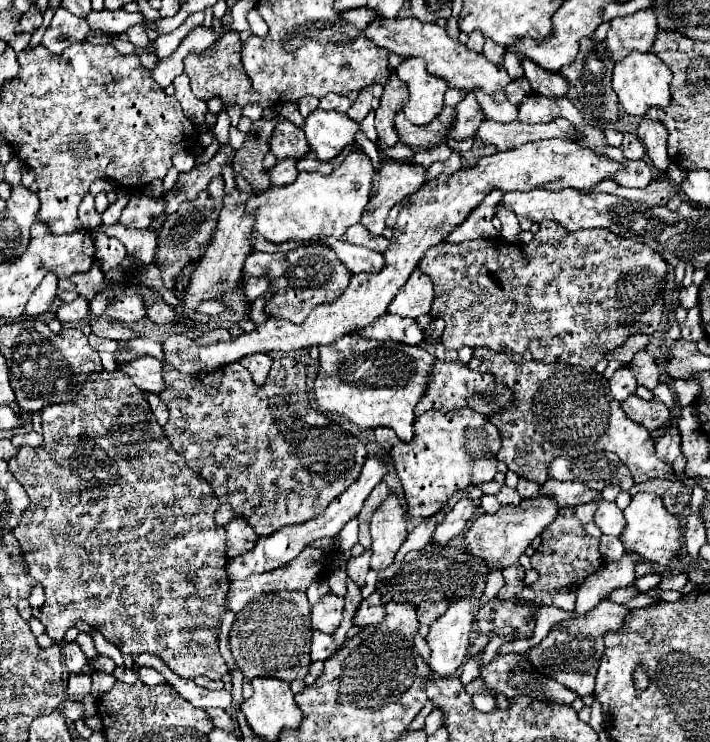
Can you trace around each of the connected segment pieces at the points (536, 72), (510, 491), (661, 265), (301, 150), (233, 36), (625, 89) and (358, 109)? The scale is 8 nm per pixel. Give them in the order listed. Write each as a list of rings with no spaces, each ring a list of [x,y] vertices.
[[[523,60],[523,70],[525,70],[525,78],[529,80],[533,92],[551,96],[551,98],[567,96],[569,84],[567,80],[563,80],[563,76],[557,76],[553,72],[543,72],[543,68],[539,68],[537,64],[531,64],[529,60]]]
[[[503,486],[503,488],[497,492],[497,498],[499,498],[501,506],[505,506],[505,504],[515,506],[515,504],[519,504],[519,502],[521,502],[519,492],[517,492],[515,488],[509,488],[509,486]]]
[[[543,220],[529,244],[511,246],[499,242],[499,238],[471,240],[457,246],[439,242],[425,252],[417,268],[433,280],[435,300],[431,316],[437,318],[443,314],[445,318],[445,348],[459,350],[461,346],[483,346],[505,352],[509,360],[517,364],[539,360],[583,368],[595,368],[607,352],[615,350],[631,334],[653,334],[657,330],[663,312],[661,292],[667,272],[663,256],[643,242],[615,236],[607,228],[569,232],[553,220]]]
[[[281,120],[275,126],[269,148],[277,156],[277,160],[285,160],[285,158],[299,160],[309,152],[309,144],[303,136],[303,130],[289,120]]]
[[[229,30],[227,34],[223,34],[211,48],[207,48],[201,54],[189,54],[185,58],[185,74],[191,80],[191,90],[197,98],[201,100],[209,100],[213,96],[217,96],[225,106],[229,104],[237,104],[237,106],[245,106],[249,102],[257,102],[259,96],[255,96],[255,90],[251,88],[251,80],[247,80],[247,74],[243,72],[243,64],[241,64],[241,38],[239,32]]]
[[[631,52],[613,68],[611,86],[623,110],[633,116],[643,116],[649,106],[667,106],[671,102],[669,84],[671,84],[671,70],[653,52]]]
[[[369,85],[359,92],[358,98],[353,102],[347,115],[357,123],[360,123],[365,116],[372,110],[372,85]]]

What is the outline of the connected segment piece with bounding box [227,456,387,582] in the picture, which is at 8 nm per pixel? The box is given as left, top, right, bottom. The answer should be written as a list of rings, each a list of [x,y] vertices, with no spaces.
[[[369,456],[367,462],[365,462],[363,468],[361,468],[359,478],[357,478],[339,498],[335,498],[335,500],[325,508],[325,512],[323,512],[321,516],[315,516],[315,518],[311,518],[311,520],[307,520],[307,522],[303,522],[303,524],[285,526],[285,528],[281,528],[279,532],[273,532],[271,536],[261,536],[251,552],[247,552],[247,554],[243,554],[243,556],[237,556],[237,558],[231,558],[231,560],[227,562],[227,574],[229,574],[229,578],[231,578],[233,582],[237,582],[237,580],[247,580],[251,574],[263,574],[263,572],[281,568],[281,566],[285,566],[291,558],[299,556],[307,544],[311,544],[311,542],[315,542],[315,540],[319,540],[319,538],[325,538],[325,536],[329,536],[329,538],[337,536],[339,530],[341,530],[351,518],[355,518],[355,516],[359,514],[359,510],[361,510],[365,498],[367,498],[369,492],[381,482],[381,478],[383,478],[385,472],[387,472],[387,466],[385,466],[383,462],[379,462],[379,458]]]

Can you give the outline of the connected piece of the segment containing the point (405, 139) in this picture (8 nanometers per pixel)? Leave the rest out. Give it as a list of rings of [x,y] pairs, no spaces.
[[[445,106],[443,112],[431,124],[425,124],[425,126],[415,126],[403,116],[403,112],[397,112],[395,132],[399,136],[399,142],[411,144],[411,146],[441,144],[439,136],[443,136],[443,128],[447,128],[447,124],[451,124],[451,112],[455,112],[455,108]]]

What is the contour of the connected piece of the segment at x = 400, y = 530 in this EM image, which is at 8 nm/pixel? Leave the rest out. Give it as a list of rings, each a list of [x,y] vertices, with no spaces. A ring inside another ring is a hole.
[[[389,494],[389,498],[383,502],[383,506],[373,514],[371,518],[371,570],[379,572],[393,564],[395,552],[407,538],[407,522],[405,514],[401,510],[401,504],[397,502],[395,494]]]

